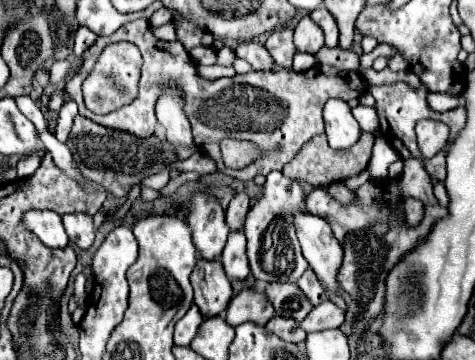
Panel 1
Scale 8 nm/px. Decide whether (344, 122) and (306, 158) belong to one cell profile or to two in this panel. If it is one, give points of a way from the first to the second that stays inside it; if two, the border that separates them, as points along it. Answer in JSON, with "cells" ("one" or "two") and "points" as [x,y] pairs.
{"cells":"two","points":[[325,133],[328,139],[328,144],[332,148],[335,148],[336,150],[347,150],[348,148],[354,146],[356,142],[358,142],[363,131]]}

